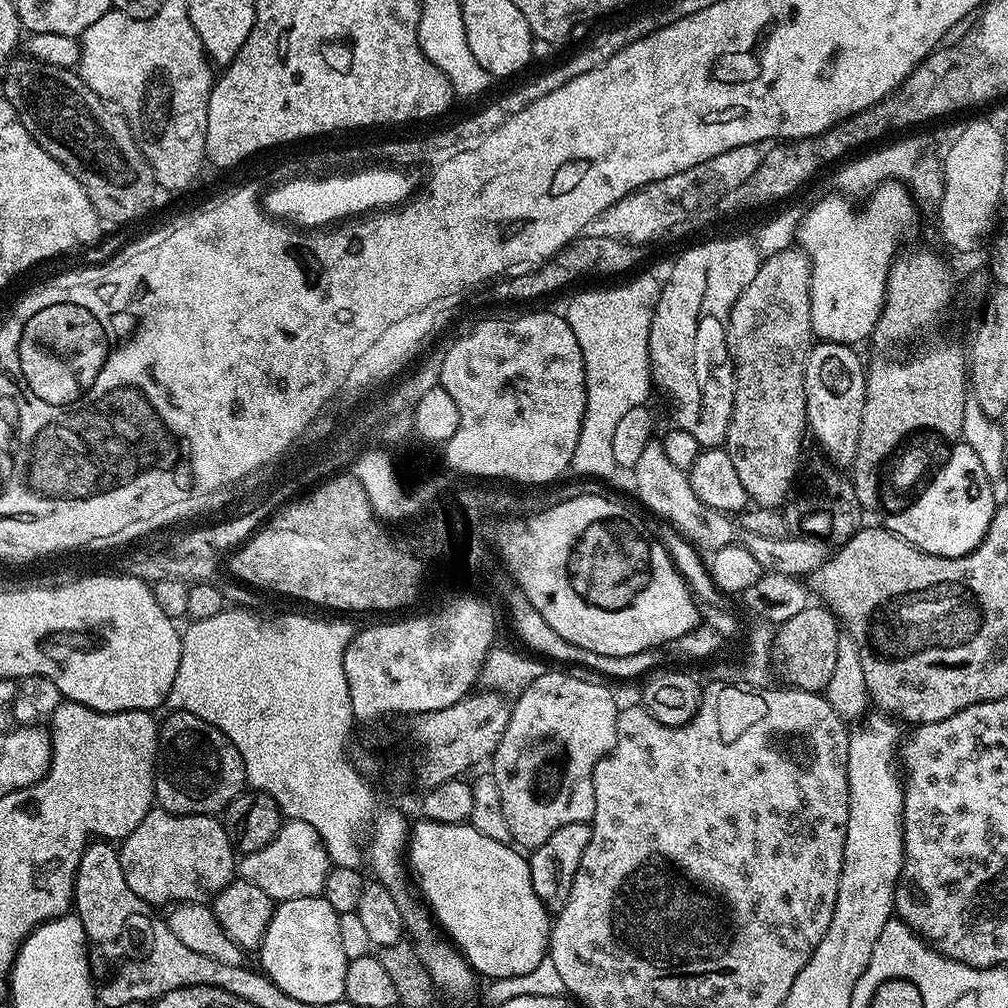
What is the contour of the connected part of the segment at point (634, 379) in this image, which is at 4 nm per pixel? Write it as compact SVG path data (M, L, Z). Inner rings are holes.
M642 274L620 286L580 292L569 302L567 310L564 310L565 320L571 326L579 349L583 352L586 374L587 404L571 467L573 473L580 474L579 477L608 478L614 472L617 473L612 442L618 423L632 408L645 405L649 401L647 398L654 384L649 362L649 332L661 287L659 278L657 280L654 276Z

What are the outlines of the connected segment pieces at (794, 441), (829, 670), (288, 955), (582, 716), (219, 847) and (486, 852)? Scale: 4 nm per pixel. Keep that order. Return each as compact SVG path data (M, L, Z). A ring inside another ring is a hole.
M793 246L761 259L758 274L754 274L750 286L738 294L728 315L726 339L736 373L736 385L726 447L749 501L761 508L780 508L783 505L783 500L792 492L792 483L800 468L800 443L808 428L804 375L814 343L811 293L812 260L803 248Z
M809 606L803 608L794 618L786 618L784 624L779 625L775 643L775 659L778 663L778 676L785 685L793 688L801 688L807 692L823 693L833 677L834 662L837 661L838 636L842 631L842 625L833 612L826 606Z
M323 895L290 898L279 901L273 907L270 926L266 926L266 934L258 949L261 964L259 967L264 975L269 976L276 983L278 990L282 990L285 998L306 1002L310 1006L316 1004L330 1006L344 999L348 959L342 950L342 937L338 931L339 921L340 913L334 910L334 906L330 906L330 902L324 900Z
M545 670L538 678L534 678L522 691L515 697L514 703L511 705L512 713L510 714L510 722L508 729L502 734L502 742L498 742L496 752L490 757L490 774L498 782L498 794L502 794L502 814L506 814L506 826L510 826L510 834L512 835L512 844L519 846L524 850L531 850L542 846L542 842L546 842L546 838L550 838L550 834L554 834L554 830L559 830L561 826L570 826L571 824L589 823L594 814L594 766L598 766L598 762L604 756L611 752L616 744L616 714L618 711L618 703L612 697L612 692L607 688L607 683L597 682L595 679L583 680L580 676L571 676L571 671L560 670L564 672L552 672Z
M154 806L138 822L133 832L123 837L118 851L126 886L147 904L171 906L173 904L199 904L211 901L226 885L231 884L238 872L238 856L234 851L228 829L216 816L176 816L165 808Z
M423 818L417 820L417 824L415 821L410 828L406 860L415 887L416 884L420 887L425 900L423 903L430 909L443 935L455 945L472 971L481 977L488 976L489 981L530 974L530 970L534 970L534 966L546 958L548 937L552 935L552 920L538 894L534 894L528 856L512 844L486 838L486 834L482 834L470 822L447 824Z

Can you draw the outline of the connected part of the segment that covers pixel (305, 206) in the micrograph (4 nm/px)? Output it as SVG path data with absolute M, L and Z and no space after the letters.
M375 171L342 178L342 180L328 180L328 182L298 182L282 188L278 194L270 194L270 208L280 214L290 214L302 222L334 221L334 216L341 219L354 214L366 214L379 210L384 202L399 201L414 194L416 174L397 171Z

